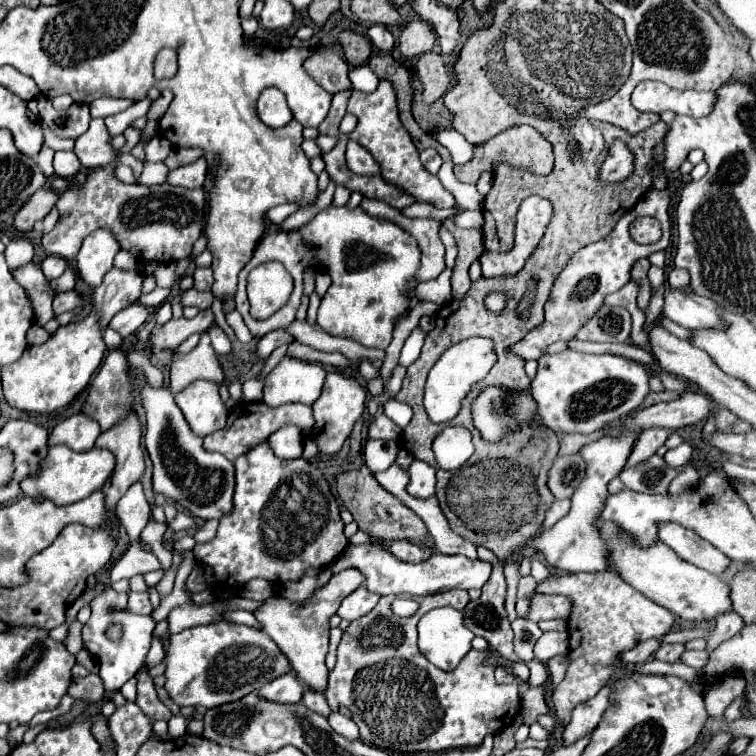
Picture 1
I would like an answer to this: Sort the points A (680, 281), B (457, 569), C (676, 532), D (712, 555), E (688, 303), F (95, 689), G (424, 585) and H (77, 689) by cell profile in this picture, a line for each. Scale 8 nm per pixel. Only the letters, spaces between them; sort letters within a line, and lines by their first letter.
A
B G
C D
E
F H

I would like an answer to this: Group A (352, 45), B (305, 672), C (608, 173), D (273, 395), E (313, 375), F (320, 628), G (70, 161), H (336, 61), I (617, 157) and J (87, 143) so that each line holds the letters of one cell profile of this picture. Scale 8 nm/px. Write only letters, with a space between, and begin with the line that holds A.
A
B F
C I
D E
G
H
J

